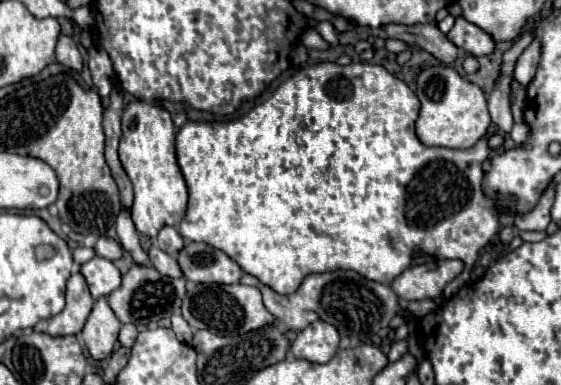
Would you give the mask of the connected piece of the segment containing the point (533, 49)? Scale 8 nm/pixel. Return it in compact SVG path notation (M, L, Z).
M535 39L519 57L515 65L515 81L519 81L523 87L531 83L531 77L535 77L535 69L539 65L539 39Z

